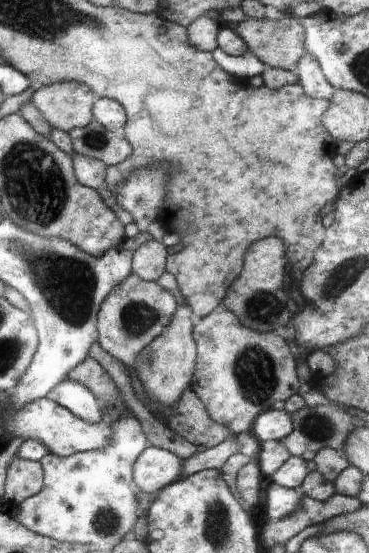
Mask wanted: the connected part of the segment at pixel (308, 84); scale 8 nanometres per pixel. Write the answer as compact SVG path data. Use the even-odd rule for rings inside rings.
M305 53L294 72L306 94L314 99L326 99L335 93L335 89L324 76L320 63L310 53Z

